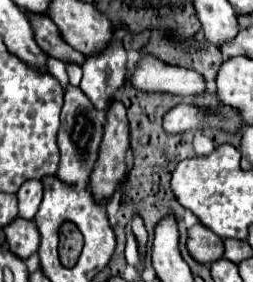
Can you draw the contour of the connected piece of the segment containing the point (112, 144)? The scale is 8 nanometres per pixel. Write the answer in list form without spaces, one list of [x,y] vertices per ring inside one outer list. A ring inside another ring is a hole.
[[[112,99],[104,111],[104,135],[98,151],[98,161],[92,169],[90,187],[96,199],[110,199],[116,183],[128,173],[128,119],[126,109],[118,99]]]

